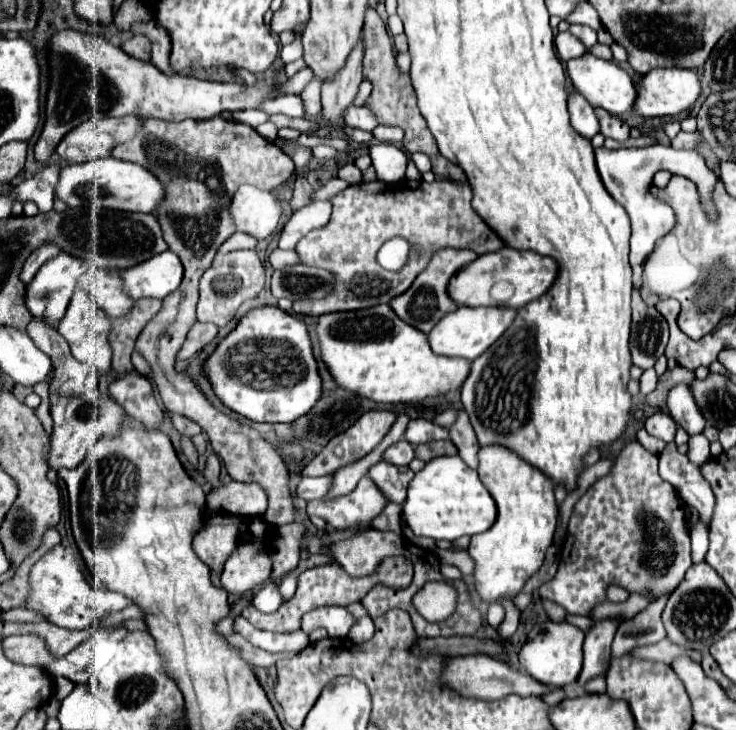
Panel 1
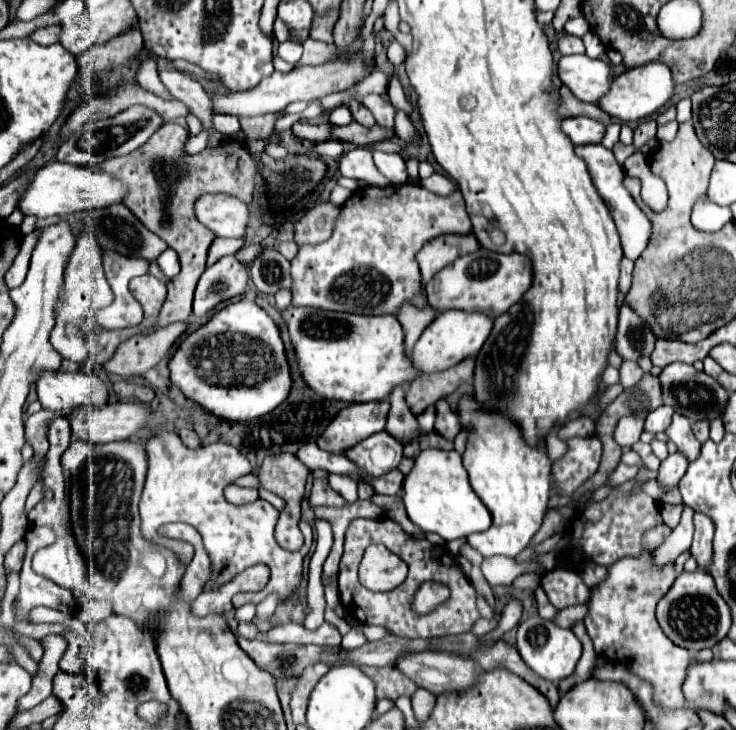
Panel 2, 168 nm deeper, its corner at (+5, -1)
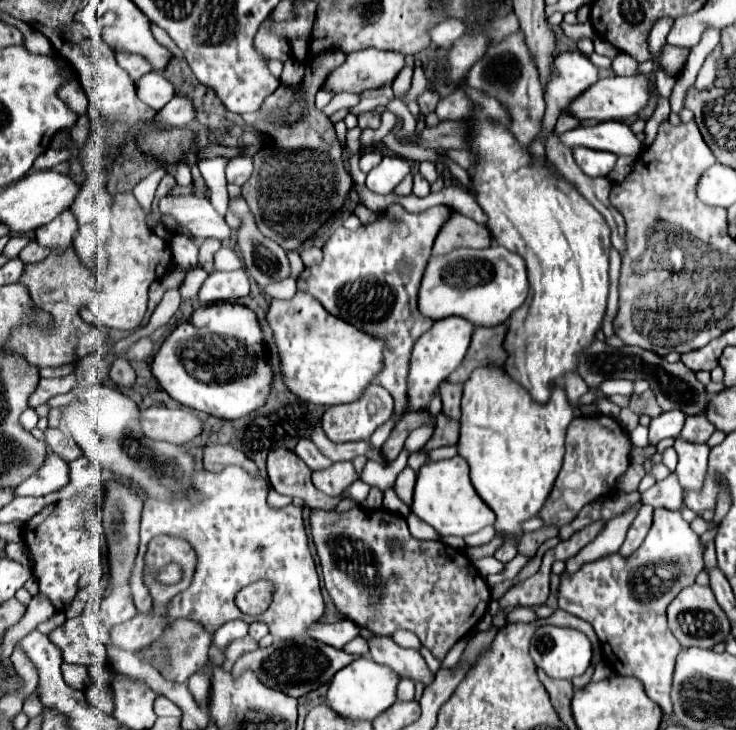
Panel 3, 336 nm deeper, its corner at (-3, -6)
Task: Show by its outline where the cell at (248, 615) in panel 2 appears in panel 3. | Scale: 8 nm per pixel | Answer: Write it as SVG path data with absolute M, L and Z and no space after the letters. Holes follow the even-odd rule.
M241 620L227 622L227 624L223 624L223 626L213 634L211 644L217 646L219 650L227 650L227 646L229 646L233 640L247 636L247 628L249 628L249 626L247 626L245 622L241 622Z

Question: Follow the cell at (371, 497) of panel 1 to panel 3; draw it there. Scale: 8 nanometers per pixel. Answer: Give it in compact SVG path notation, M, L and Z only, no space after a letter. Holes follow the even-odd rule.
M337 462L333 468L313 472L313 484L329 496L339 496L357 478L359 476L351 462Z

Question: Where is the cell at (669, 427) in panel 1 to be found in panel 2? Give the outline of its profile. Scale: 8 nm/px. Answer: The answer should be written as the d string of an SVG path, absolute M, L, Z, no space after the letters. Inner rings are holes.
M665 405L655 409L655 411L651 411L647 415L647 419L645 419L645 431L653 433L653 435L667 431L667 427L671 425L671 415L673 415L671 407L665 407Z

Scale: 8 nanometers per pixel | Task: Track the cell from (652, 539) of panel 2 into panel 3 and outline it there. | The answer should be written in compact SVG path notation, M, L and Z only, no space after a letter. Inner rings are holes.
M657 508L653 514L653 526L643 540L643 544L631 554L631 556L619 556L607 554L595 562L585 562L577 572L561 574L559 582L559 608L575 614L577 618L587 620L601 646L603 646L603 656L605 664L613 668L621 676L635 676L643 682L647 696L657 702L665 714L673 714L673 704L671 704L671 682L673 682L673 670L675 670L675 658L681 652L681 644L675 640L671 630L667 628L665 620L665 610L669 602L685 588L695 584L697 574L703 570L703 554L705 554L705 544L699 540L699 536L691 530L689 522L683 520L679 510L665 510Z

